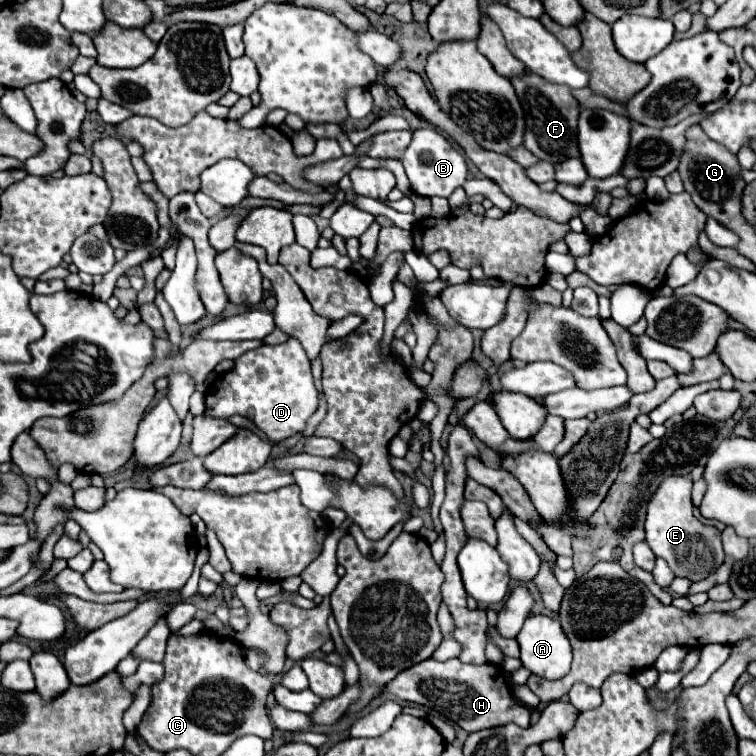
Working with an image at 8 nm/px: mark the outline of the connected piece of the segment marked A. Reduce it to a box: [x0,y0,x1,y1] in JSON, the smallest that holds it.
[516,615,572,681]

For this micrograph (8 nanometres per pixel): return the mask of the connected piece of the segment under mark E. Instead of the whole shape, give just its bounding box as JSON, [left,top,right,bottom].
[646,477,724,581]

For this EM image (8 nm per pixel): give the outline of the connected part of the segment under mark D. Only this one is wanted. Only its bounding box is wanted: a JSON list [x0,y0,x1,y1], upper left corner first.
[206,339,318,443]

